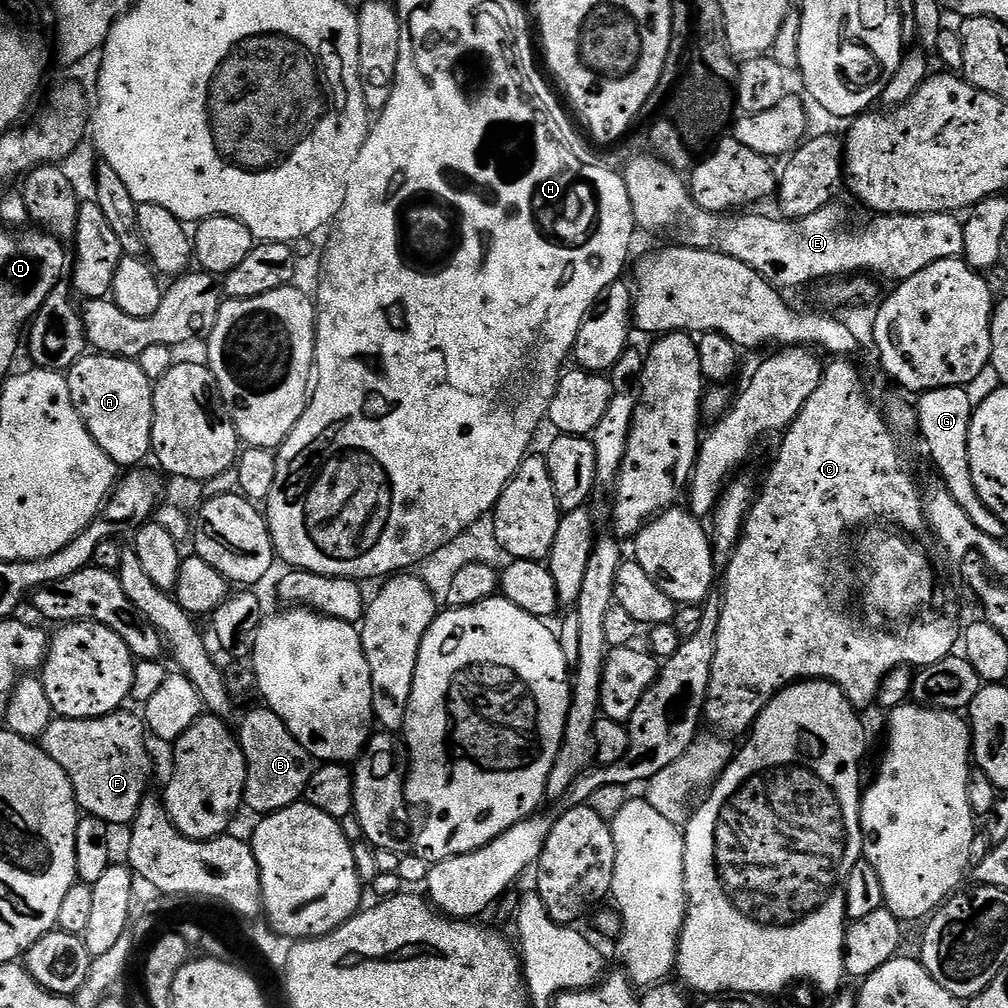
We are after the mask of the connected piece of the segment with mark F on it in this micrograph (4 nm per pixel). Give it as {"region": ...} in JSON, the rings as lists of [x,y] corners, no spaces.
{"region":[[[128,711],[111,712],[97,720],[56,718],[42,737],[44,753],[66,770],[81,813],[102,818],[109,826],[131,825],[146,795],[144,783],[152,772],[143,719]]]}

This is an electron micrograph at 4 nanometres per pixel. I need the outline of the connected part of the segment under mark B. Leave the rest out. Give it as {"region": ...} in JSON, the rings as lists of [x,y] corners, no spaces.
{"region":[[[266,706],[259,707],[245,714],[238,727],[238,739],[248,771],[244,783],[244,804],[250,810],[267,814],[297,803],[307,793],[314,764],[308,751],[298,743],[294,734],[290,734],[286,722]]]}

